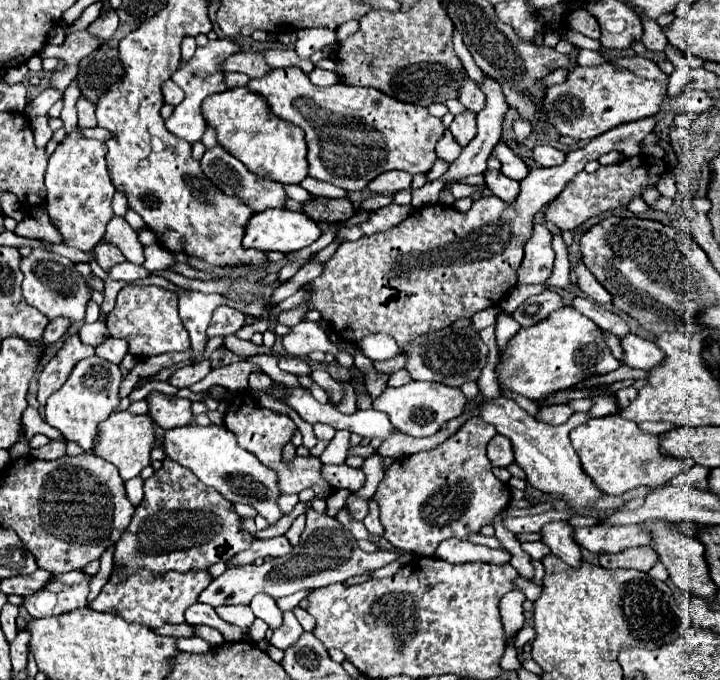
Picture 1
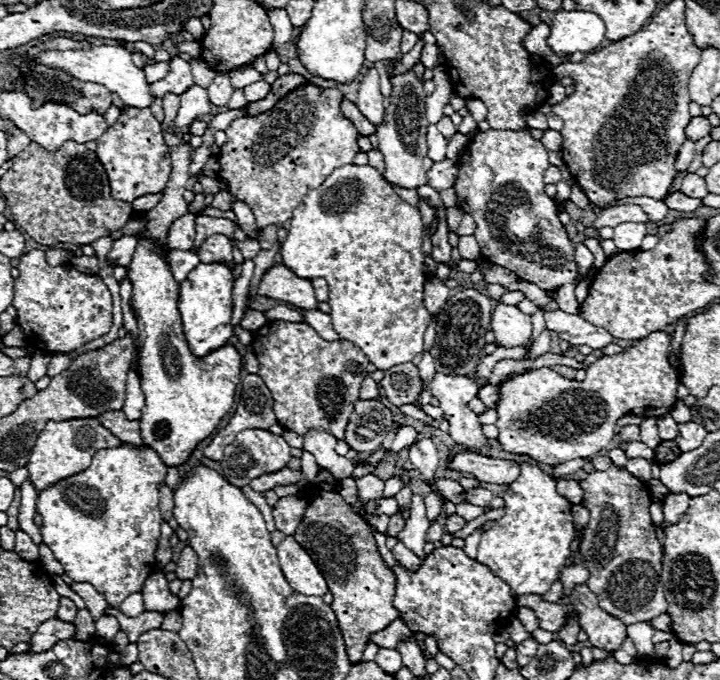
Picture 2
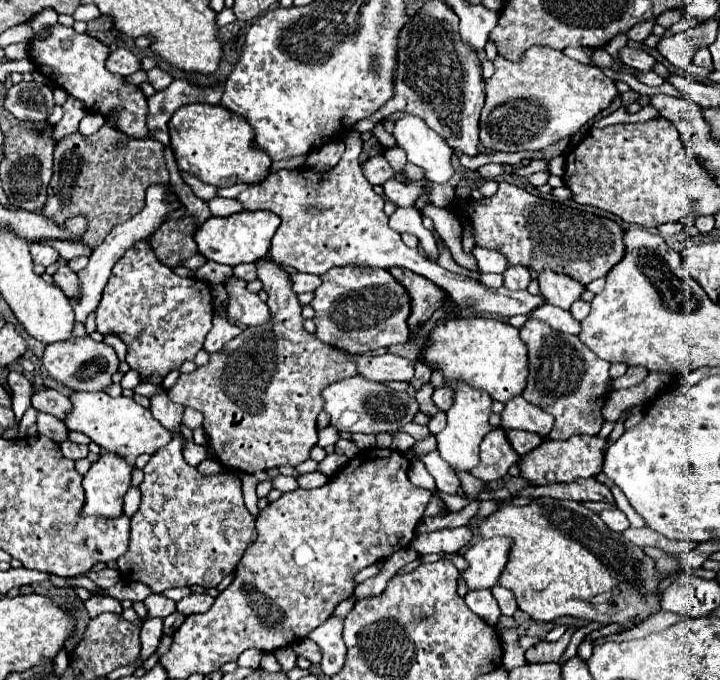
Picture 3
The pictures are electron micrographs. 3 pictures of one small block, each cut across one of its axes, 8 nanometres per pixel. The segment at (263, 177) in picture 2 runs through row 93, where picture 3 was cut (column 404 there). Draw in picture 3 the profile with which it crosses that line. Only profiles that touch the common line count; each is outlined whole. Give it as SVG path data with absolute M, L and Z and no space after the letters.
M332 268L322 276L322 284L310 302L314 308L316 338L326 344L336 344L352 354L364 354L376 348L386 348L408 340L408 294L380 268Z

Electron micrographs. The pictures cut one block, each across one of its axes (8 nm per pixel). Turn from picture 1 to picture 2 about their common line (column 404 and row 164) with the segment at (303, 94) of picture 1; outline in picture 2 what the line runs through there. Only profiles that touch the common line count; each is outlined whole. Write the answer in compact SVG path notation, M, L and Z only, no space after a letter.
M124 108L118 122L106 130L98 140L96 154L108 174L112 198L122 202L132 202L146 194L158 194L166 188L172 172L170 150L162 136L160 122L152 116L150 110Z

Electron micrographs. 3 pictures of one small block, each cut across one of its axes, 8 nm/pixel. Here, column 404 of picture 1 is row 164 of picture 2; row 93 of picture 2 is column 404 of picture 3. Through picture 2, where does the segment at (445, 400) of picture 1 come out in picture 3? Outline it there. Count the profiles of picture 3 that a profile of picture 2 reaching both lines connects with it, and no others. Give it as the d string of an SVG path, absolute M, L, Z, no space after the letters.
M352 376L348 380L340 380L340 382L334 382L334 384L326 386L322 390L322 398L324 398L324 412L330 416L330 424L336 430L342 430L342 432L378 434L378 432L386 432L386 430L398 430L404 424L412 422L412 416L418 412L418 402L410 400L406 392L396 392L396 390L388 388L386 384L370 382L370 380L364 380L362 376Z

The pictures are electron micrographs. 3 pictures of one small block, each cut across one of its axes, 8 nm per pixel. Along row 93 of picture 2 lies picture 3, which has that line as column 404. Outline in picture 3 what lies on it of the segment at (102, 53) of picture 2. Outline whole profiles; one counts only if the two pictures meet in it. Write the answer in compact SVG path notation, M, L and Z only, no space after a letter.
M406 114L394 122L394 138L398 146L408 154L408 162L426 170L426 180L445 183L454 176L450 164L452 148L444 138L416 114Z

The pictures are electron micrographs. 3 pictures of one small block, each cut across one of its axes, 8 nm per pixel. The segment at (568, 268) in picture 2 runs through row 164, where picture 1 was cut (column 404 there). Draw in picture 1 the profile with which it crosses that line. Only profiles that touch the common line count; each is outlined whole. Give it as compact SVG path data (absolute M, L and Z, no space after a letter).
M470 418L452 438L434 450L420 452L408 458L394 460L386 470L372 500L380 508L380 522L384 526L384 538L402 550L420 552L424 556L434 556L438 544L446 538L466 538L478 532L484 524L492 524L496 514L500 514L510 504L510 488L492 474L492 464L486 456L488 442L496 436L496 428L482 418Z

